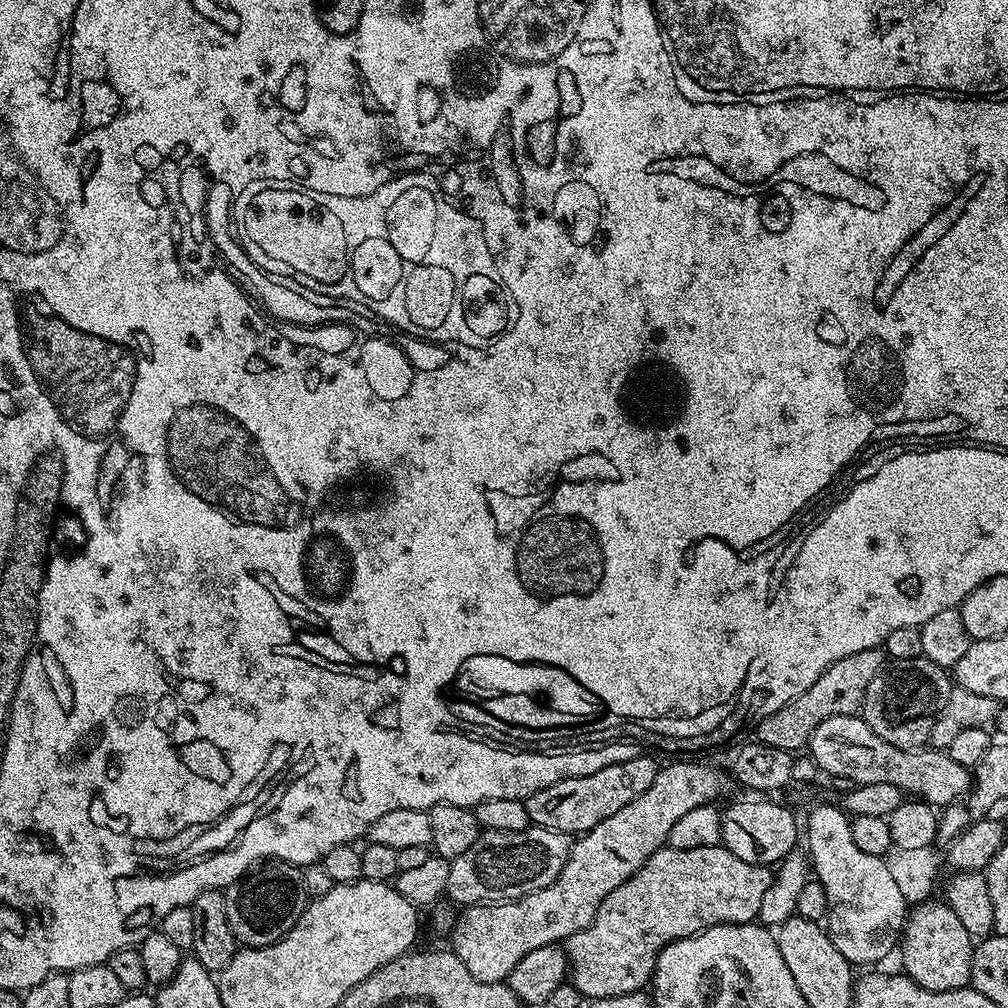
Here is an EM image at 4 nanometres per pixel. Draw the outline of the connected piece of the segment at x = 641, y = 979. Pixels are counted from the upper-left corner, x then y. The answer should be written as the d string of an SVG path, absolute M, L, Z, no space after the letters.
M720 844L698 846L698 850L678 850L677 848L669 848L667 846L660 848L633 876L626 878L626 882L622 882L622 886L618 886L618 890L610 890L610 894L606 894L602 906L598 906L598 910L594 914L594 918L588 928L578 930L578 934L574 934L570 939L563 941L562 947L568 956L568 963L570 965L570 982L580 991L581 997L587 998L589 1001L614 998L615 996L628 996L631 992L640 992L647 989L652 979L652 971L656 965L656 956L670 942L681 940L687 936L693 936L710 926L753 923L759 917L762 897L766 895L766 890L770 886L773 875L774 872L771 867L763 864L742 862L742 858L738 858L729 848L723 847Z

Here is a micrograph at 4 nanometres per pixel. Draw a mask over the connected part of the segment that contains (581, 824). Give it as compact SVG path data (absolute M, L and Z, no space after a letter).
M643 754L630 758L629 761L618 762L606 766L589 776L568 776L565 780L554 782L545 788L539 788L524 800L526 814L535 827L549 828L555 832L583 834L598 822L606 822L610 814L618 814L622 806L634 802L638 794L650 790L654 778L660 773L661 765L656 764L652 754Z

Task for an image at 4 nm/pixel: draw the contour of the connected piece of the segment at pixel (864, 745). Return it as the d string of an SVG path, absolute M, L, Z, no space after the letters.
M859 715L826 718L826 722L822 722L818 726L818 730L814 730L806 748L821 773L828 775L829 772L830 775L837 776L840 780L852 780L848 782L853 785L886 782L890 786L898 786L898 790L909 797L924 800L933 806L947 806L965 799L969 788L974 784L973 773L969 769L958 766L958 762L954 762L954 758L950 758L947 751L937 750L931 746L922 748L890 746L890 742L878 738L878 734L874 734L874 730L870 730L870 726L866 726L866 722Z

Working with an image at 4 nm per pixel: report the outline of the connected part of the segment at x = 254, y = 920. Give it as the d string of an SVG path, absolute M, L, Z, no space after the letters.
M264 862L244 873L241 880L223 889L226 918L241 945L250 948L270 946L296 925L310 899L304 888L304 874L297 865Z

